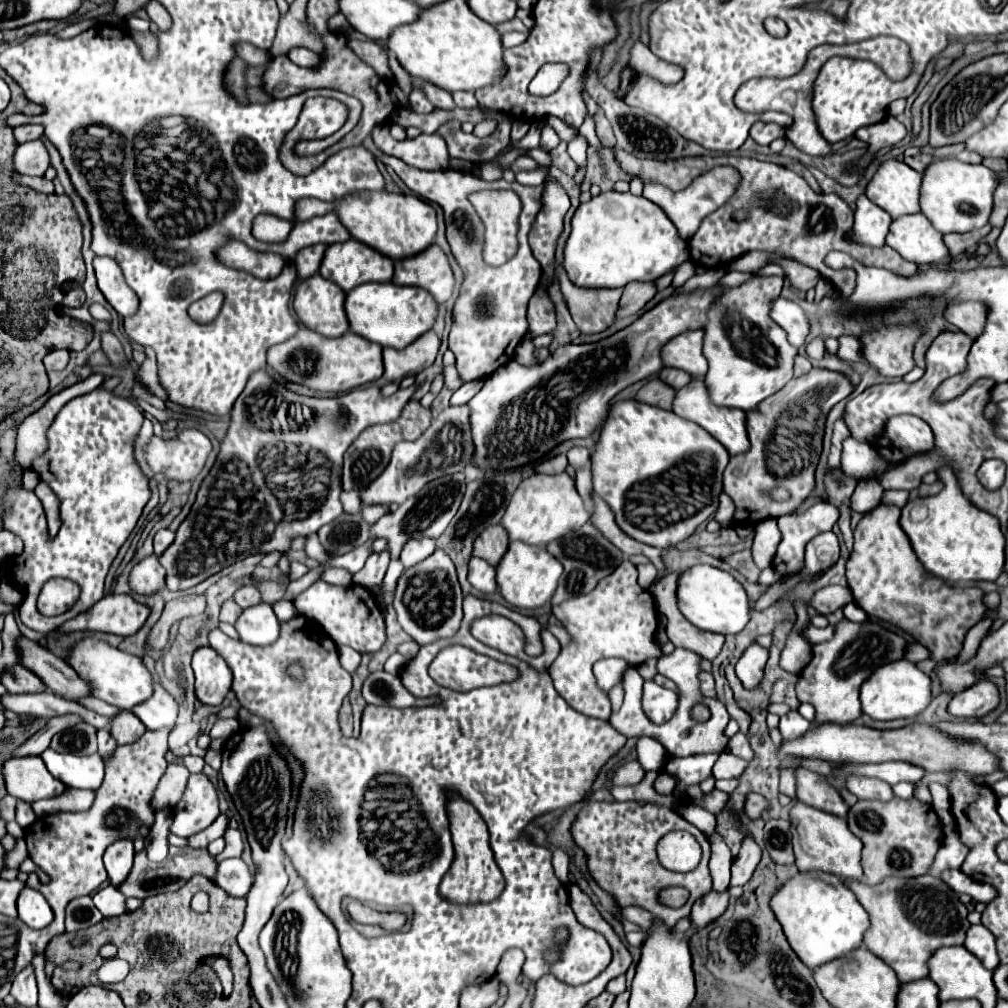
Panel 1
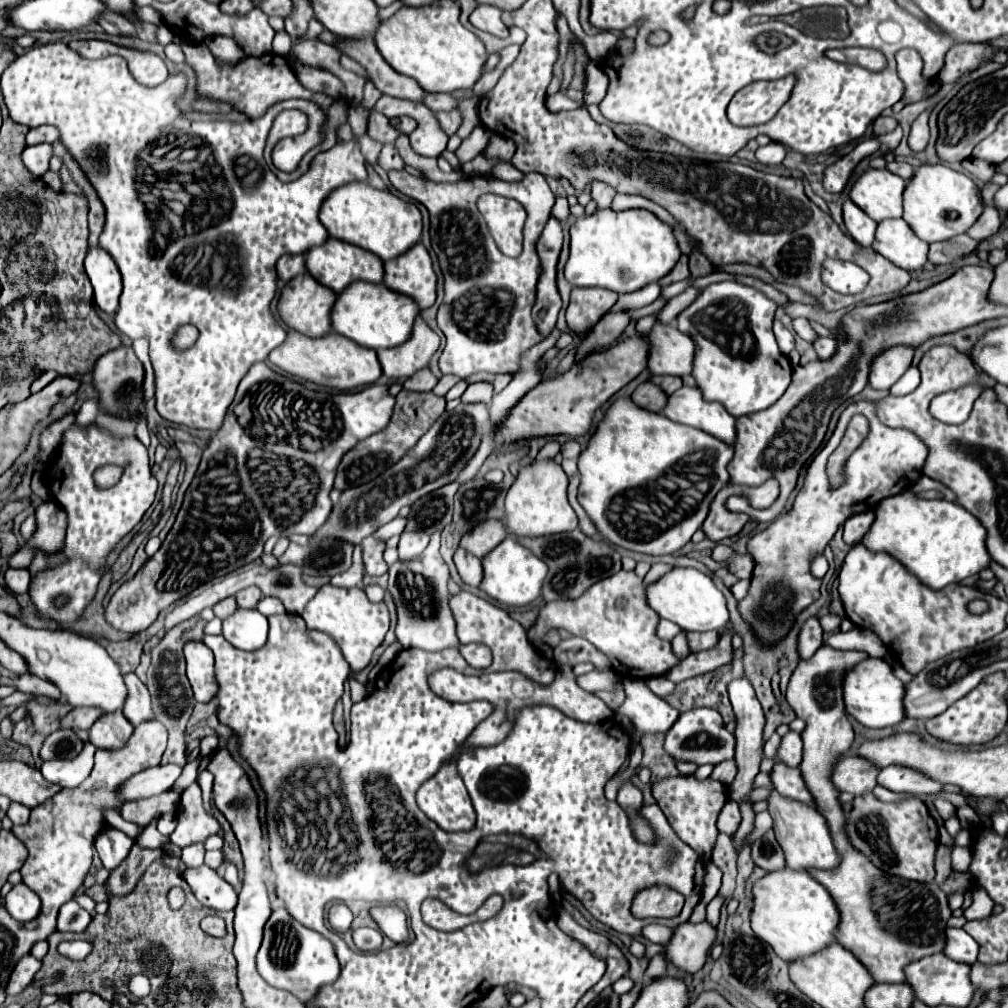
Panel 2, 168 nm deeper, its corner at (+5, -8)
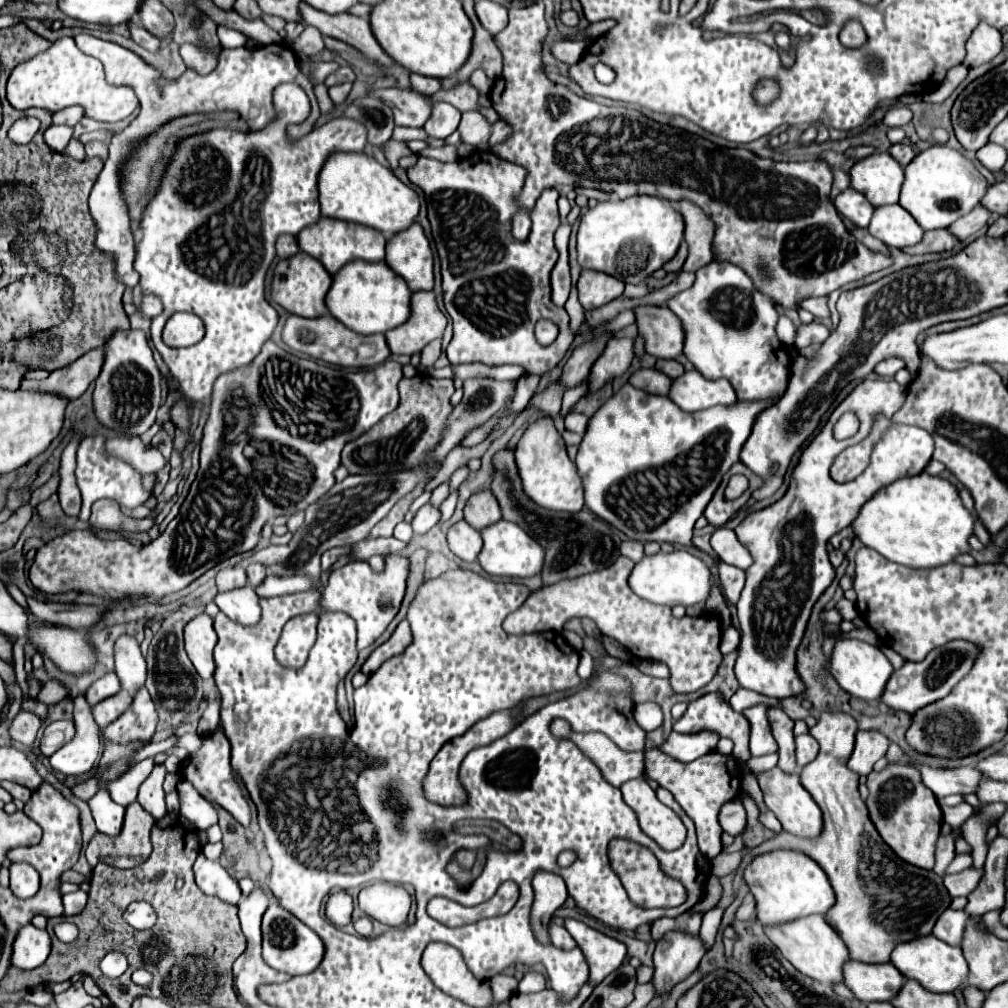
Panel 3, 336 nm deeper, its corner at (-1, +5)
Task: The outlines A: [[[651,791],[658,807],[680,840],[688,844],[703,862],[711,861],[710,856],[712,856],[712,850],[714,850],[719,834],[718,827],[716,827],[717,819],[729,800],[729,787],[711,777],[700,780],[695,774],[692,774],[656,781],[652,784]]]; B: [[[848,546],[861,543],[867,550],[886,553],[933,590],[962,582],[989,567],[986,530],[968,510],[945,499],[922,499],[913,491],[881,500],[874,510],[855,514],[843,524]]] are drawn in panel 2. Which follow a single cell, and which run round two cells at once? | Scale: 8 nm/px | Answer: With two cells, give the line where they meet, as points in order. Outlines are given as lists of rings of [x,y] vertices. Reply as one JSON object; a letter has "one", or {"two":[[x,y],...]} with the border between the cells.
{"A":"one","B":{"two":[[873,510],[873,520],[861,537],[861,542]]}}

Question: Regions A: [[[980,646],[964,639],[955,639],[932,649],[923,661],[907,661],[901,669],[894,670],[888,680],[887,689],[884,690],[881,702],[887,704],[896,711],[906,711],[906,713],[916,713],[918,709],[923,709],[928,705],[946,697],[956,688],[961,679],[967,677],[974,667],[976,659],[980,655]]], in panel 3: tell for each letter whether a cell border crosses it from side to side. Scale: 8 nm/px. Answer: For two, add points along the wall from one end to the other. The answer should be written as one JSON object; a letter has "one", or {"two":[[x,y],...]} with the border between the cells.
{"A":"one"}

